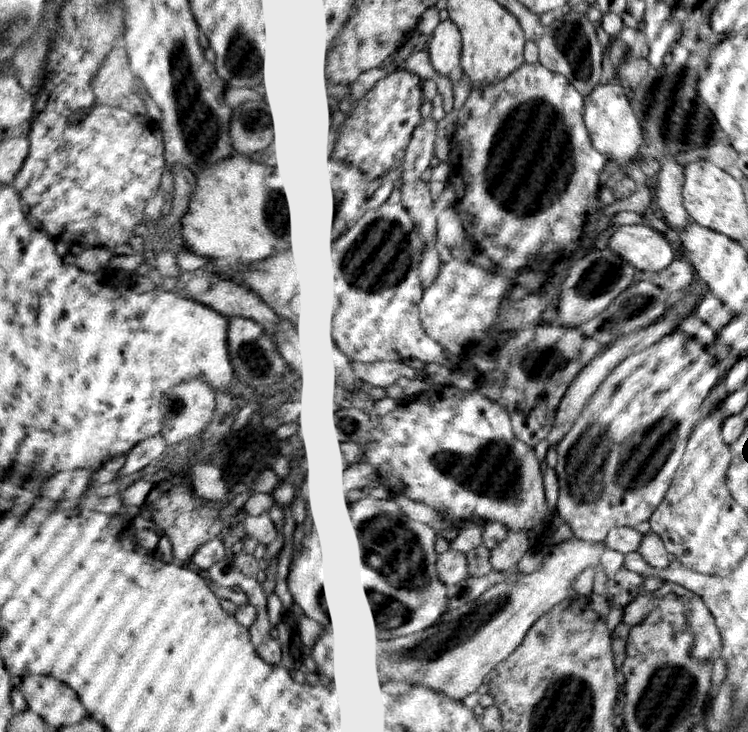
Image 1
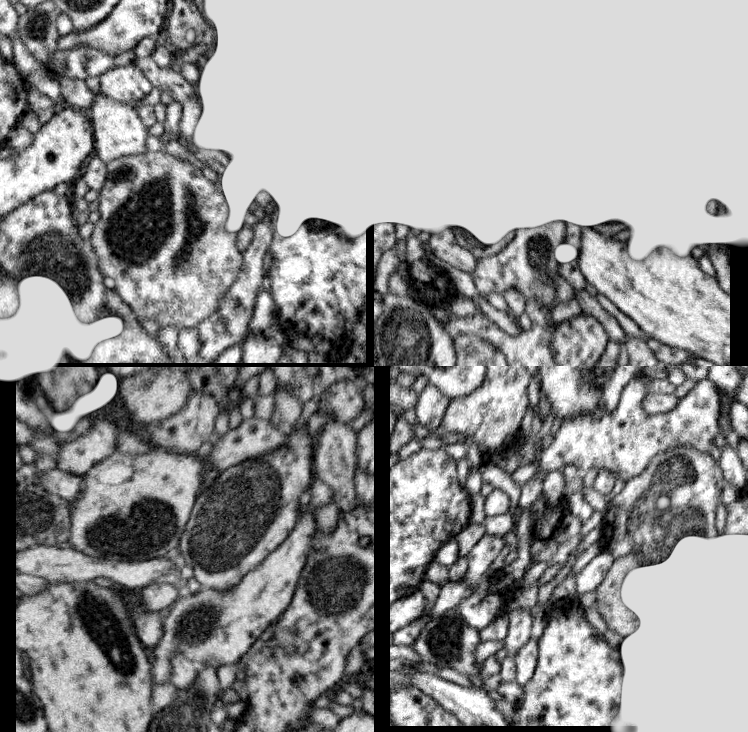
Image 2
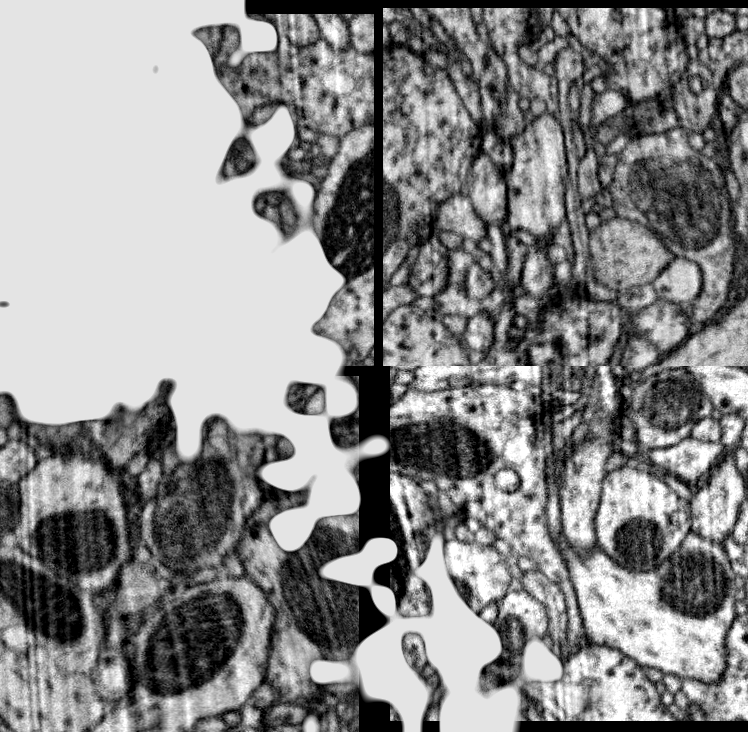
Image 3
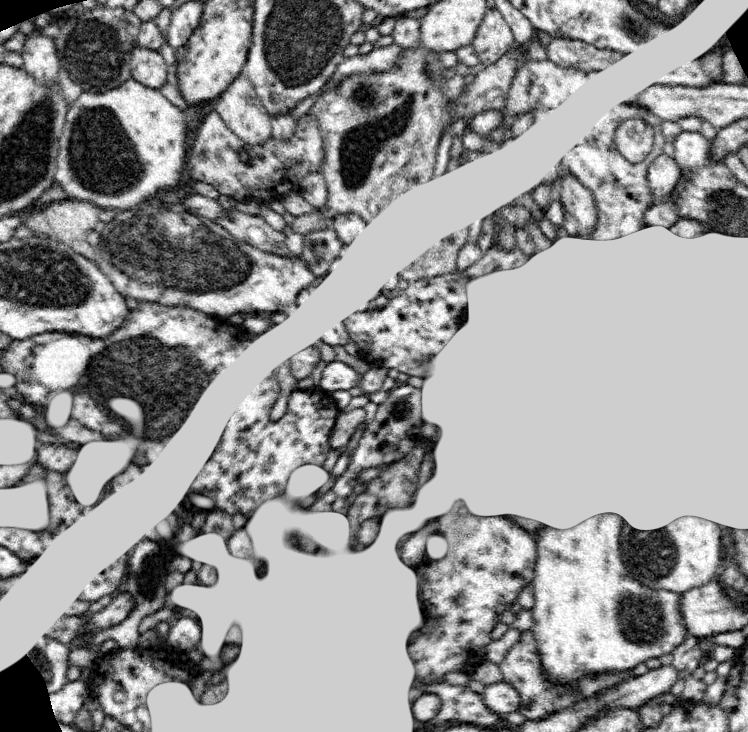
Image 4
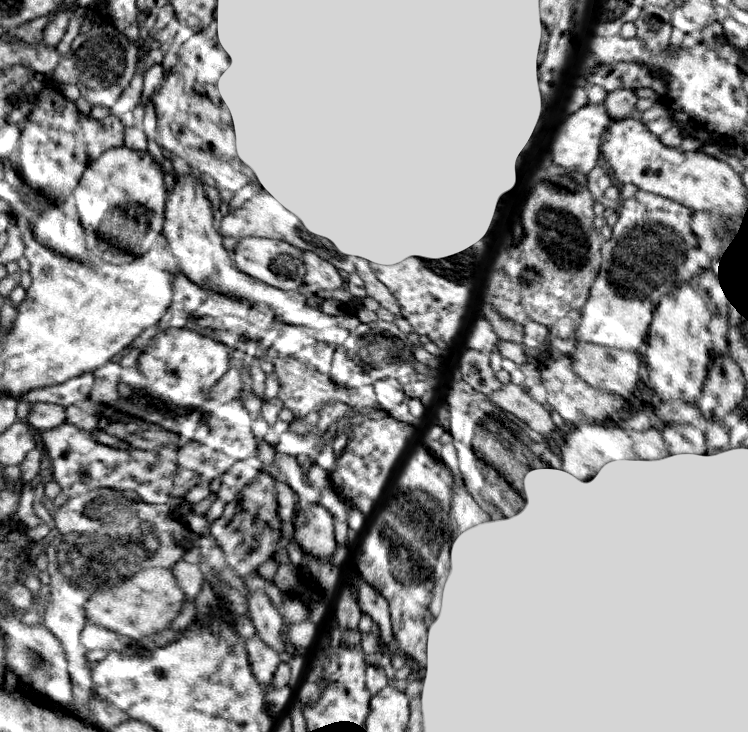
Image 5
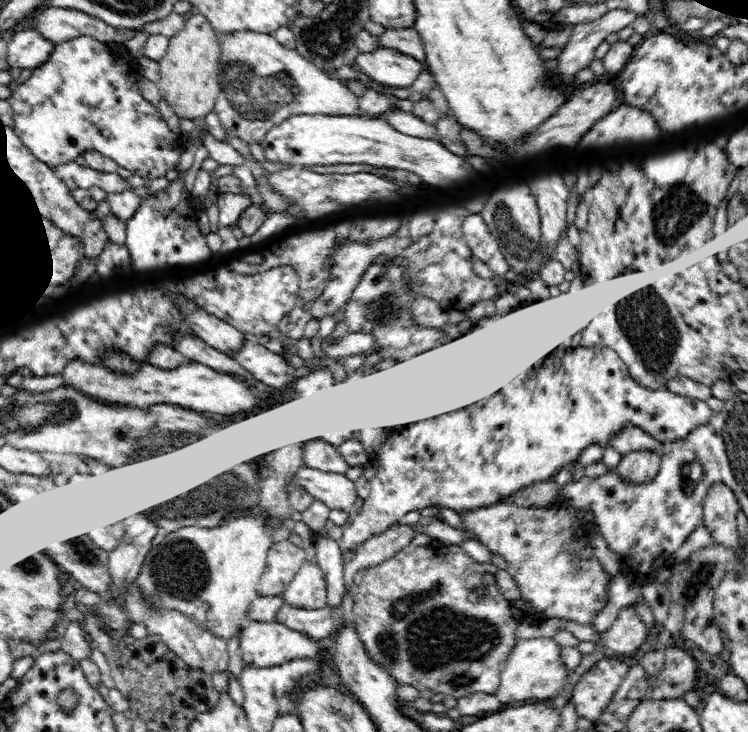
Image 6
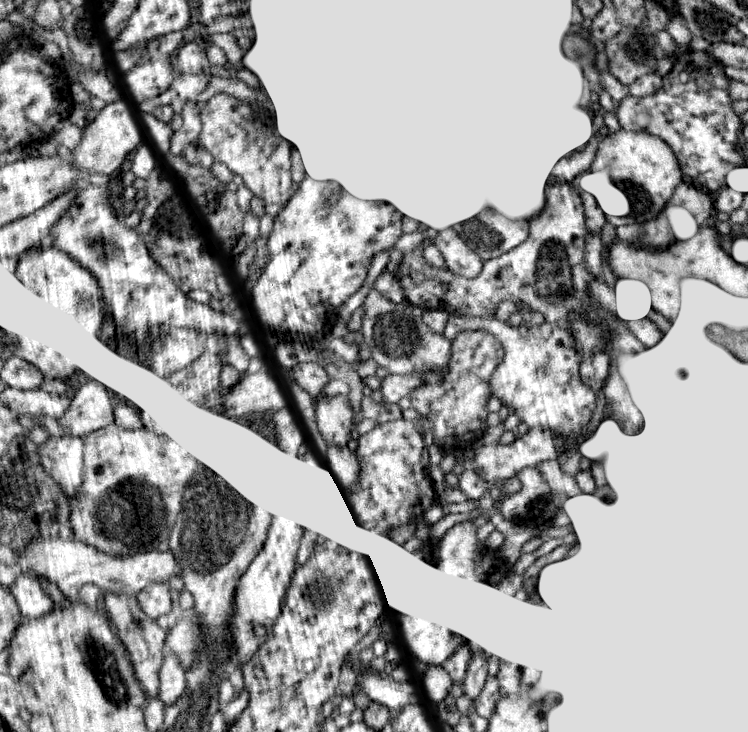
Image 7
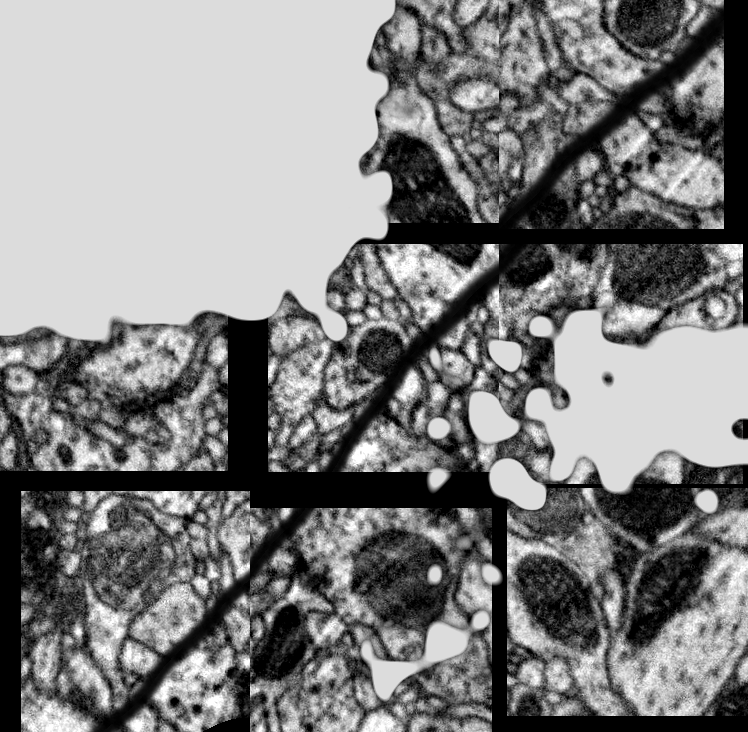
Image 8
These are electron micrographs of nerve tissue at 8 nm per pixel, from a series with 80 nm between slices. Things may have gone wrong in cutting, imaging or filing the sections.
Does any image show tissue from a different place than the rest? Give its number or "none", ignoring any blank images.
1

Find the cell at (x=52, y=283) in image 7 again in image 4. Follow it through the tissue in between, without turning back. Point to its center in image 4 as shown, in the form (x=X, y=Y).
(x=218, y=53)

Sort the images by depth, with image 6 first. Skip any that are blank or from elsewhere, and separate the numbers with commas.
6, 7, 2, 5, 8, 4, 3

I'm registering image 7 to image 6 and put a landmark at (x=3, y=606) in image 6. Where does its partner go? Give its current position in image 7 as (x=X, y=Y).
(x=51, y=685)

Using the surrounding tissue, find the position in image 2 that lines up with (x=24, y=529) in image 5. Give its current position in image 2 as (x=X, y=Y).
(x=744, y=502)

